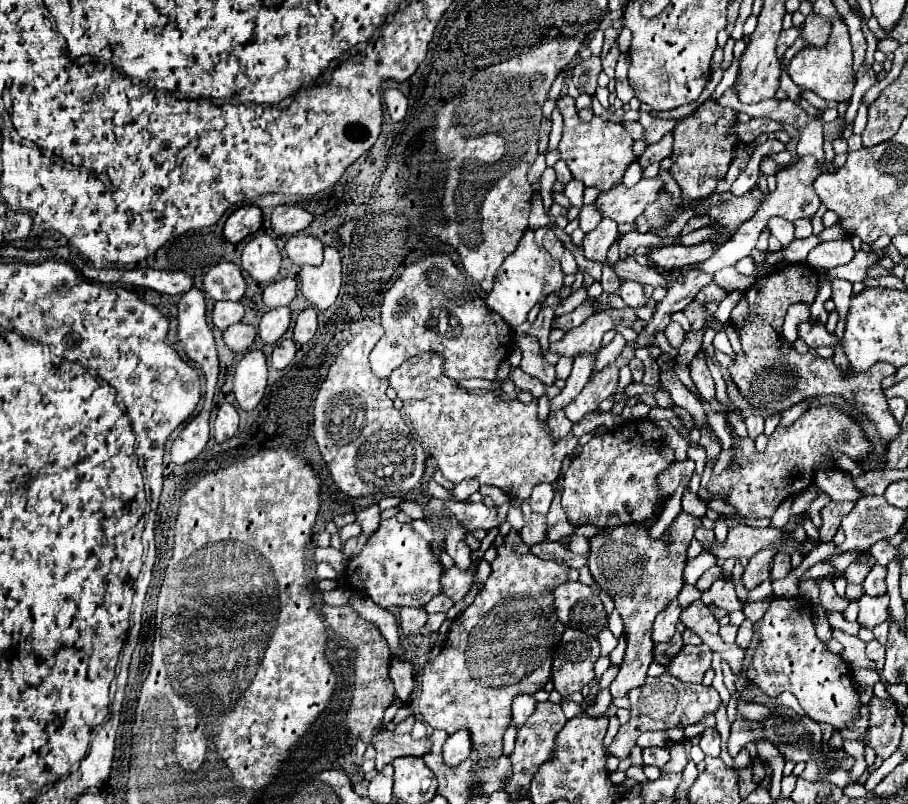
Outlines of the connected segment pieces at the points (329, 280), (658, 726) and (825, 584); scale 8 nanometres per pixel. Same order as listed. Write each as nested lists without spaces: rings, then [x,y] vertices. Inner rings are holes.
[[[324,248],[324,262],[318,268],[302,268],[300,284],[302,296],[310,300],[318,310],[326,310],[334,304],[342,282],[342,262],[336,248]]]
[[[664,672],[662,676],[652,678],[647,677],[646,682],[634,692],[630,692],[630,719],[628,724],[620,726],[620,732],[612,740],[608,752],[616,758],[628,758],[630,750],[634,748],[638,736],[646,731],[668,730],[668,728],[686,728],[698,720],[702,720],[706,714],[714,714],[718,710],[720,696],[712,686],[702,686],[702,684],[688,684],[678,680],[676,676]],[[716,698],[716,706],[714,706]]]
[[[820,578],[820,596],[818,596],[818,604],[822,604],[826,610],[838,610],[842,612],[848,606],[850,600],[840,600],[840,596],[834,590],[834,584],[830,578]]]

